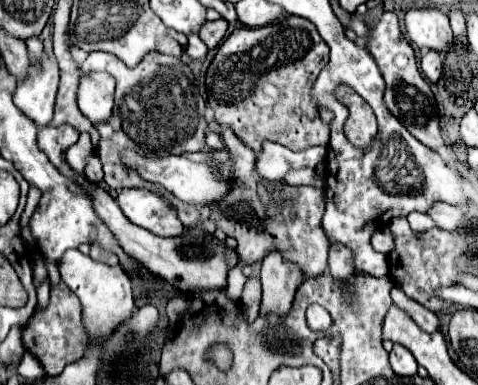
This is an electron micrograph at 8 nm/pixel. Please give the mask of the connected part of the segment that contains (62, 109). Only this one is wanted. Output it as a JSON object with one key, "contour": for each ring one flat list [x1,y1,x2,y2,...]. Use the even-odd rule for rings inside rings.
{"contour":[[60,35,54,37,54,55,56,55,58,65,60,65,60,81,56,95,54,117,52,117,50,125,58,127,58,125,68,123,68,125,76,127,78,131,87,131,91,136,93,147,97,148,100,139,99,134,76,105,78,67,74,65,74,61,70,57,70,47,66,45,66,41]]}

